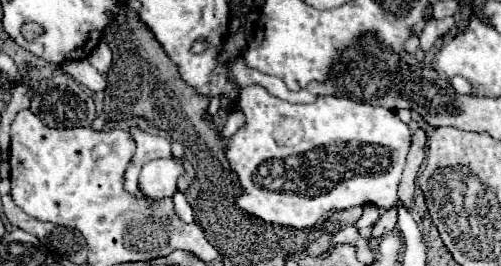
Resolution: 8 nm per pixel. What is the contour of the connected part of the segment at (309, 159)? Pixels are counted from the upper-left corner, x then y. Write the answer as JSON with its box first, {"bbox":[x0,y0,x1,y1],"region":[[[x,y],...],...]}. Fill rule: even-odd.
{"bbox":[225,85,411,229],"region":[[[259,85],[245,87],[239,95],[237,107],[245,113],[247,125],[229,139],[225,153],[231,169],[239,175],[243,185],[243,193],[237,199],[237,205],[243,207],[243,211],[265,223],[309,229],[331,209],[349,209],[365,203],[381,209],[397,207],[397,185],[411,145],[411,133],[395,111],[333,95],[317,97],[309,105],[291,105],[269,95]]]}

